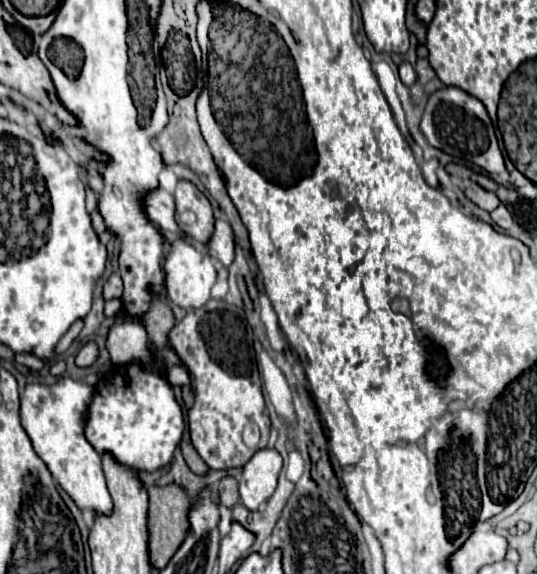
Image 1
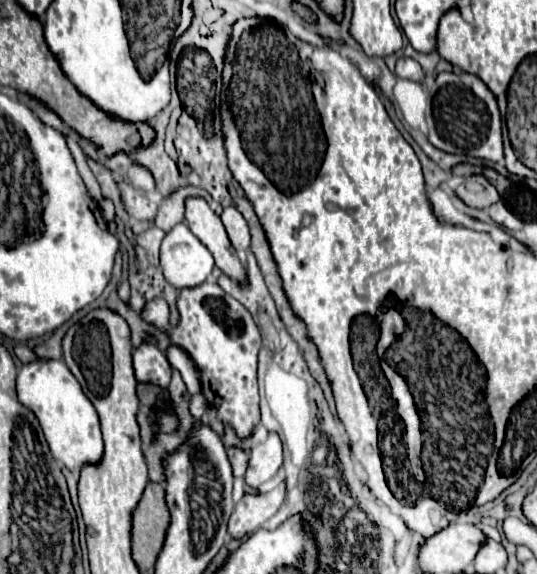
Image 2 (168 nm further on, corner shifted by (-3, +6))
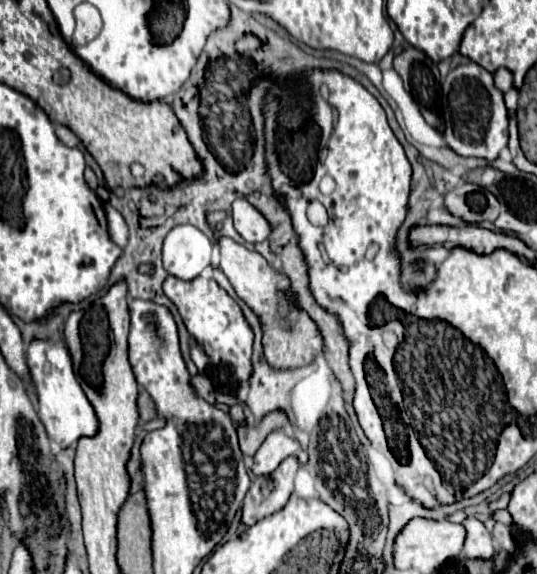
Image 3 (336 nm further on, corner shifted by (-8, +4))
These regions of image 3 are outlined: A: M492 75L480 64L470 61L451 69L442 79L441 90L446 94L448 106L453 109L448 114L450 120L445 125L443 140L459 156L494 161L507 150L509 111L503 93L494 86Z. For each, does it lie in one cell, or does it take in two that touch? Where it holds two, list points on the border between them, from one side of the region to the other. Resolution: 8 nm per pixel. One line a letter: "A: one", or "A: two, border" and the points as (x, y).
A: one

